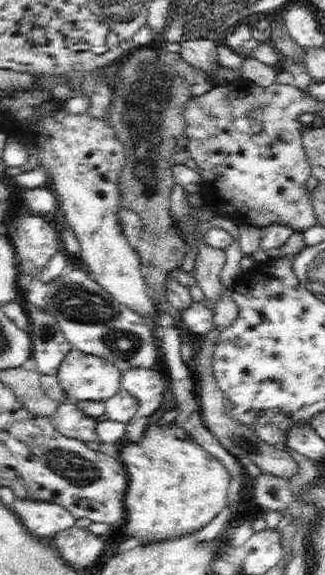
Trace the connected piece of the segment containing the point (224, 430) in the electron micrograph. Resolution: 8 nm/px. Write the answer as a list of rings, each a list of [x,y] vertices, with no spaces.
[[[215,329],[212,333],[202,337],[199,340],[198,352],[195,356],[196,370],[201,376],[200,397],[203,402],[203,415],[206,424],[213,430],[213,433],[224,443],[224,446],[234,453],[246,464],[248,460],[252,460],[252,464],[256,463],[262,467],[264,473],[272,473],[274,476],[282,478],[292,478],[298,476],[298,461],[294,460],[294,456],[287,452],[286,449],[276,448],[272,444],[268,444],[262,439],[260,431],[253,424],[246,424],[238,420],[232,410],[228,410],[229,396],[225,390],[222,390],[219,380],[215,376],[215,352],[217,342],[220,339],[221,332]]]

